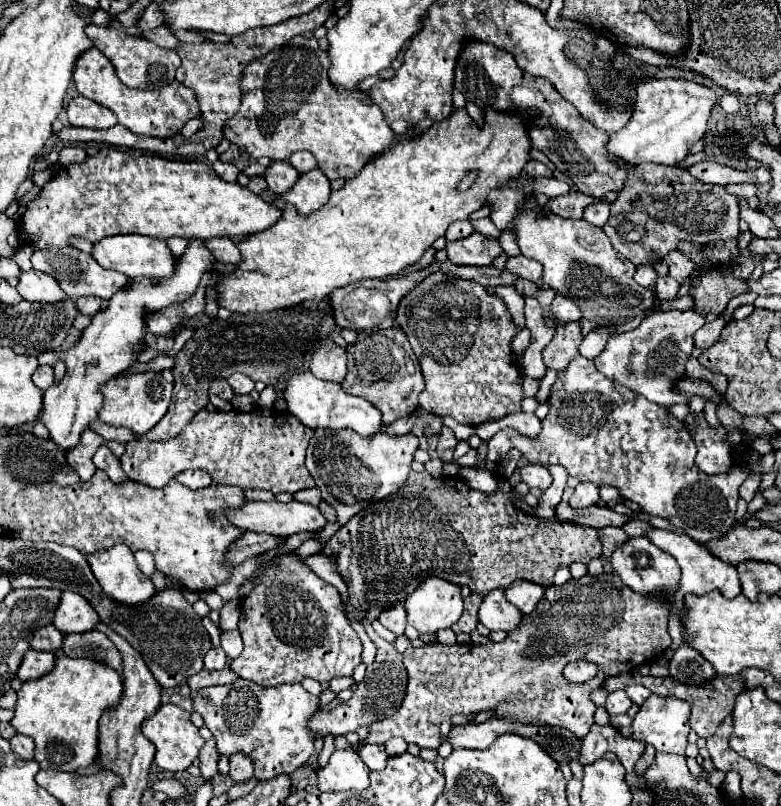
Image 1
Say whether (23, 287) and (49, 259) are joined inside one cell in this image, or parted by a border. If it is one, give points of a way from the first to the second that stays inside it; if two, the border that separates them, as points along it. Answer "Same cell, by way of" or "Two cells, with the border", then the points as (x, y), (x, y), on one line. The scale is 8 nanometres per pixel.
Two cells, with the border (33, 269), (52, 276), (60, 285), (60, 288), (62, 288), (63, 293), (66, 293), (67, 297)

